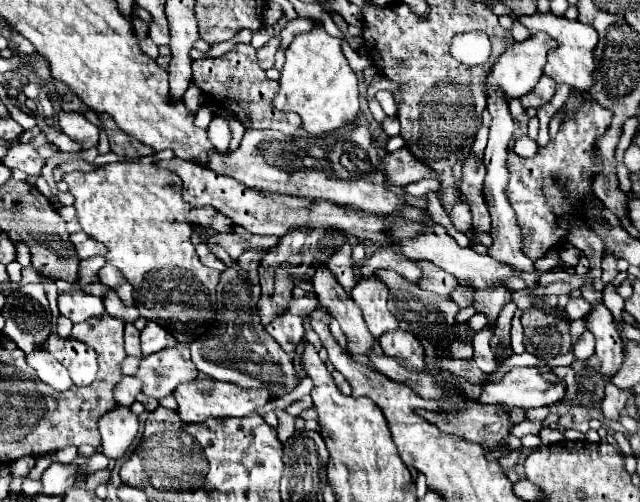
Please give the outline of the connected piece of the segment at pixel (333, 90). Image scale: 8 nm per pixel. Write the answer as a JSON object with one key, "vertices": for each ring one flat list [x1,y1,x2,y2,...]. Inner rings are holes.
{"vertices":[[315,22,313,30,311,32,303,32,303,34,297,34,293,38,293,42,289,44,289,48,285,50,285,66,283,66,283,72,281,72,281,80,279,80,281,88,279,88,279,94,275,96,273,100,273,106,277,110,283,110,283,112,295,112,301,116,303,120,303,128,309,132,309,134,327,134,327,132,335,132,335,130,341,130,349,124,353,124,357,112,359,112,359,92,357,92,357,76,355,72,351,70,343,50,341,50,341,40,339,38,333,38,325,32,323,24,321,22]]}

